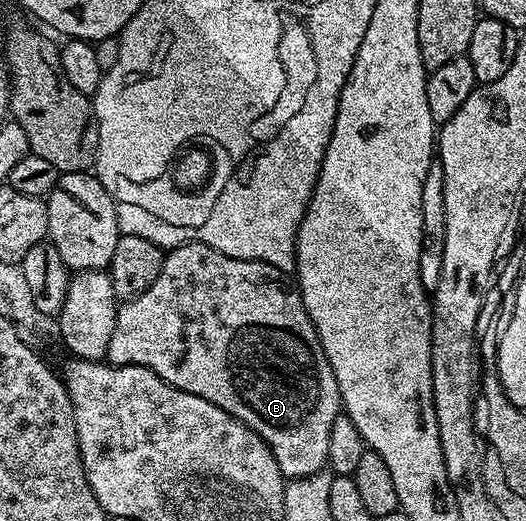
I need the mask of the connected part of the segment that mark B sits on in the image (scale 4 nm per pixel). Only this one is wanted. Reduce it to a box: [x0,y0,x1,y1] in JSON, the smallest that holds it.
[106,241,341,479]

